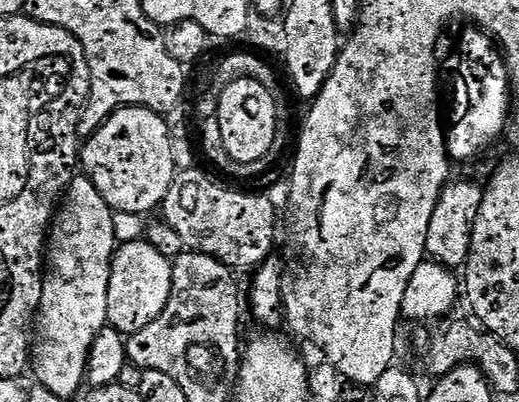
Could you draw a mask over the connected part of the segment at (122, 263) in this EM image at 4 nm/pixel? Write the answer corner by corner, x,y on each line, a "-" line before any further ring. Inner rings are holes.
147,240
131,242
128,246
120,245
111,263
111,283
108,286
108,319
110,325
116,326
123,336
130,336
138,330
145,328
143,322
150,324
156,321
163,312
171,298
172,287
167,285
172,281
173,262
166,258
157,248
151,246
-
155,274
163,274
161,280
164,286
161,290
151,290
147,282
155,278
-
151,302
151,306
147,306
-
143,310
143,314
139,314

